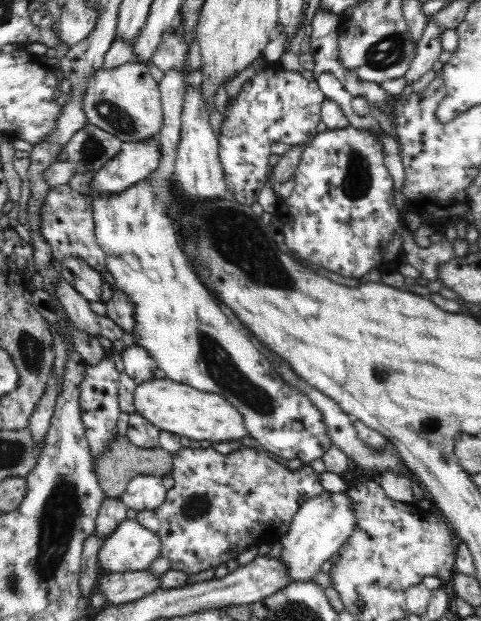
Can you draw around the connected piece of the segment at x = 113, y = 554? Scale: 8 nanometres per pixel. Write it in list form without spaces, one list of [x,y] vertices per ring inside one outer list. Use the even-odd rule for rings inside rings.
[[[126,518],[103,539],[98,548],[98,567],[107,573],[145,571],[158,553],[158,537],[135,519]]]

